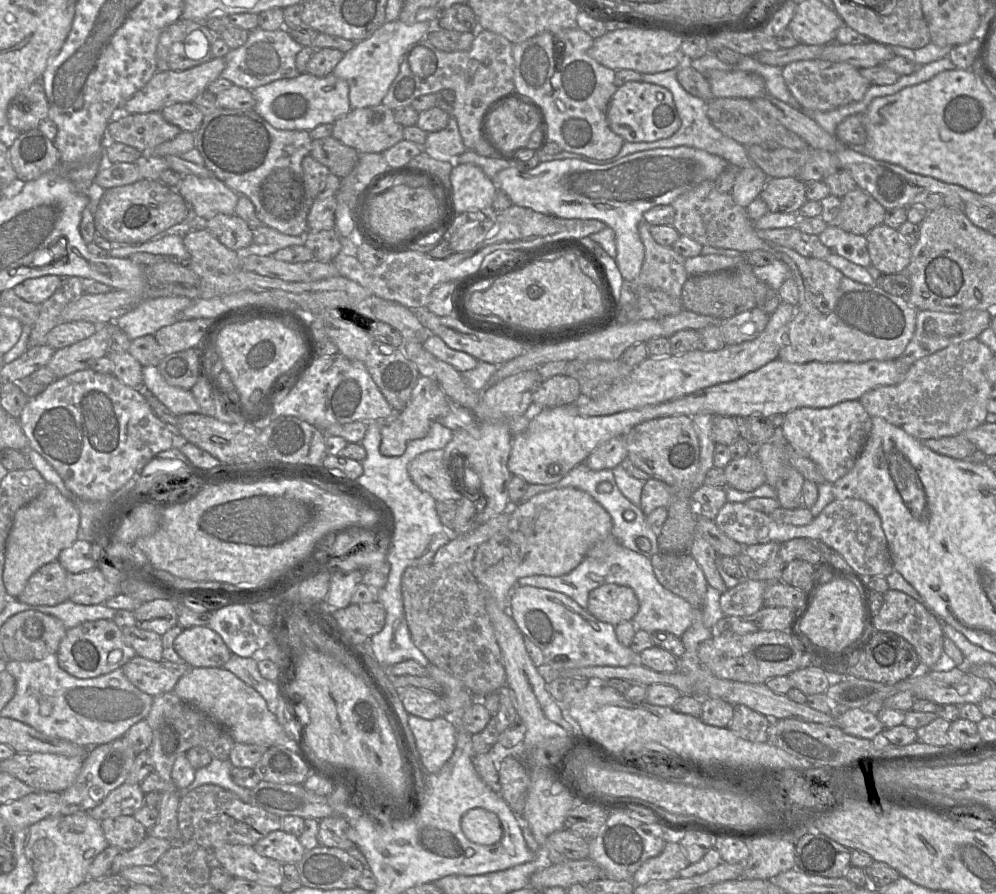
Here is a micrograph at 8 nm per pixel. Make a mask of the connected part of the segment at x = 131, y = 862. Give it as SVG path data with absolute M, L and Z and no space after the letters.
M146 836L137 846L120 852L112 862L109 874L118 874L131 866L154 866L158 859L173 846L168 839Z

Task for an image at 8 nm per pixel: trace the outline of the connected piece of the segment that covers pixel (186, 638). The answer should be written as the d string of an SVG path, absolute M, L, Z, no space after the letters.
M208 626L183 629L174 648L191 668L222 668L232 655L221 636Z

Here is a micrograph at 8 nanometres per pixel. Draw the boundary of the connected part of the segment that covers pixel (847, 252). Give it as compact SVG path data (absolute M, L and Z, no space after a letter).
M828 224L818 237L822 244L837 255L865 268L871 266L865 235L851 234L834 224Z

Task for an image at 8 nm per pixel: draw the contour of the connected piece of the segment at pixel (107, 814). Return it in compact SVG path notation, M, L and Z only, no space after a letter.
M126 782L111 791L97 807L86 811L97 821L119 816L133 816L144 805L145 794L140 784Z

